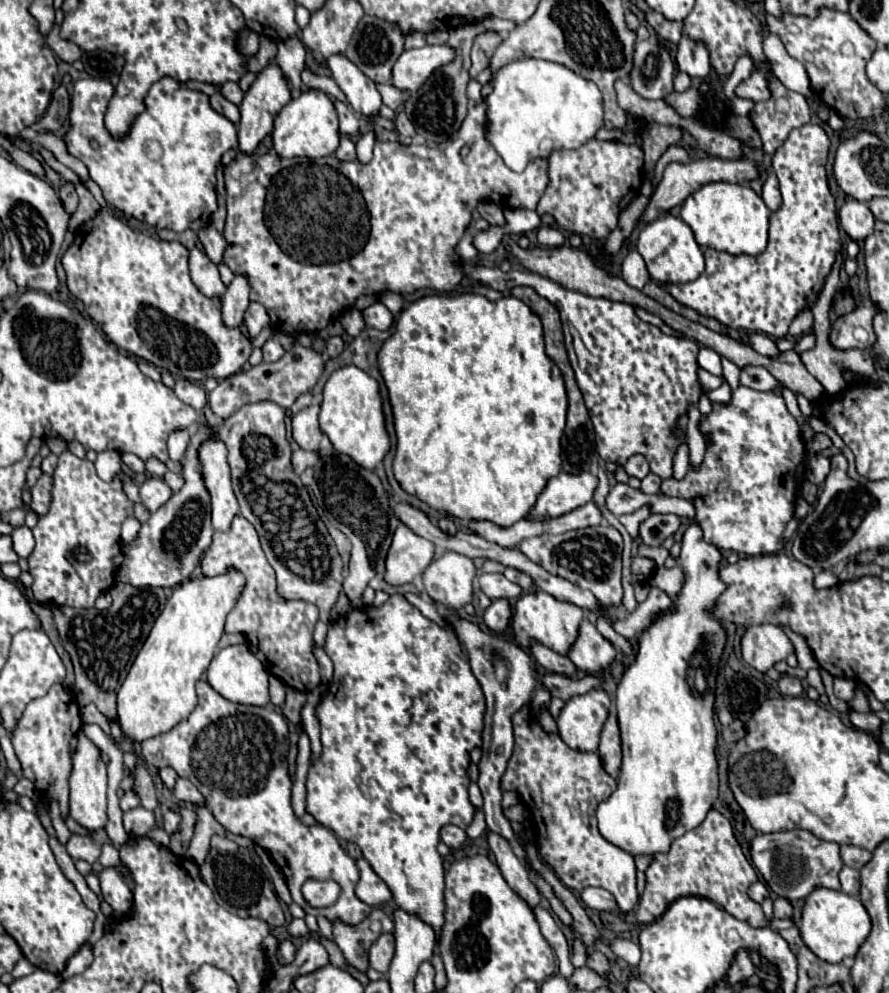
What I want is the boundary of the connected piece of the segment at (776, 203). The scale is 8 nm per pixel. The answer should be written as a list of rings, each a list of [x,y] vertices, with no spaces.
[[[772,169],[768,171],[768,177],[766,177],[766,183],[764,183],[762,199],[764,199],[764,203],[768,205],[770,211],[776,211],[776,209],[780,207],[780,203],[782,203],[780,189],[778,189],[778,179],[776,179],[776,175],[774,175]]]

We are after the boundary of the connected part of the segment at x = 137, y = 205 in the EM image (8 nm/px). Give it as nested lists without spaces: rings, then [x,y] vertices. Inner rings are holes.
[[[106,79],[76,81],[70,103],[70,131],[66,133],[68,151],[88,167],[90,179],[98,183],[106,203],[124,215],[156,229],[198,231],[206,227],[218,207],[216,167],[220,157],[238,145],[234,123],[210,107],[208,95],[190,91],[176,79],[160,79],[150,87],[146,111],[138,115],[130,133],[124,139],[114,139],[104,129],[104,113],[112,95],[114,87]],[[90,139],[98,141],[98,149],[90,147]],[[150,141],[162,147],[158,159],[150,157]]]

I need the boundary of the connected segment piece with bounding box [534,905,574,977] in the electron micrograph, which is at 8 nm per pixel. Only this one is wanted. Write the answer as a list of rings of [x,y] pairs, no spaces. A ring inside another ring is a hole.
[[[540,905],[534,909],[534,915],[536,915],[536,921],[538,921],[538,925],[540,925],[542,935],[546,937],[546,941],[552,945],[552,949],[554,949],[556,955],[558,955],[560,975],[570,977],[572,971],[574,971],[574,967],[572,967],[572,963],[570,963],[570,949],[568,949],[568,941],[566,941],[564,931],[562,931],[560,925],[556,923],[554,915],[548,913],[546,909],[542,909]]]

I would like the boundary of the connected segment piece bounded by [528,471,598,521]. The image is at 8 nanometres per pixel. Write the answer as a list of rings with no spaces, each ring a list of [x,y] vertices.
[[[582,471],[582,475],[560,473],[558,477],[550,479],[550,483],[538,495],[538,501],[528,513],[528,519],[548,521],[566,515],[576,507],[582,507],[584,503],[592,501],[596,485],[598,479],[586,471]]]

